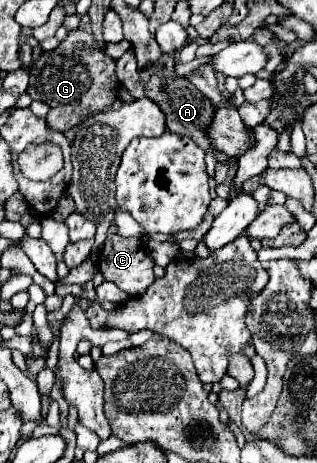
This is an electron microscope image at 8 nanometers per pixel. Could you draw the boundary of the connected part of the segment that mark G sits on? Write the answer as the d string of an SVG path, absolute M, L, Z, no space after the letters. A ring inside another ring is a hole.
M77 29L77 33L73 31L57 49L41 53L41 57L35 59L27 93L35 101L43 101L51 107L47 115L51 129L69 131L85 117L111 107L117 99L117 89L119 79L115 77L115 61L97 47L89 31Z

